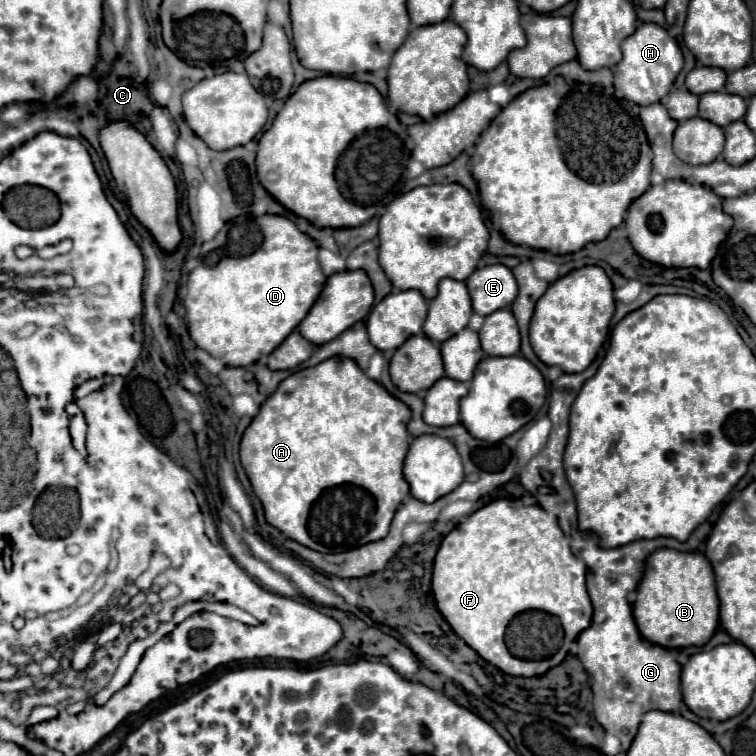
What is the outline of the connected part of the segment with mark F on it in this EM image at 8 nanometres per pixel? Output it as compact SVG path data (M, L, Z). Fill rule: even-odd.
M496 499L496 501L488 503L486 507L478 509L476 513L472 513L470 517L466 517L460 525L456 525L442 539L440 549L436 553L432 591L436 597L436 605L438 605L440 613L444 615L444 619L450 623L450 627L482 659L486 659L488 663L496 665L500 671L514 675L514 677L542 675L552 667L546 659L544 661L524 661L524 659L534 657L534 647L540 657L542 637L546 637L544 633L552 633L552 631L540 631L540 613L538 611L552 613L560 619L562 627L564 627L564 645L570 645L572 641L576 640L578 633L584 631L592 621L592 603L590 603L590 597L586 591L586 565L572 555L568 539L564 537L556 515L538 507L538 501L530 507L526 507L520 499Z

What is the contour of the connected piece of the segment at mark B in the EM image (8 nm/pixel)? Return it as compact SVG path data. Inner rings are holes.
M658 549L646 559L646 571L636 589L636 603L632 607L640 635L660 647L700 647L710 641L719 625L719 599L714 585L714 571L710 561L702 553L682 553L676 549Z

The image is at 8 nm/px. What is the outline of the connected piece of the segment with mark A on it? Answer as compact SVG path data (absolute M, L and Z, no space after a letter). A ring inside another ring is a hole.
M332 357L286 377L260 407L260 413L244 431L240 443L240 461L256 497L264 505L266 521L280 529L286 537L312 549L314 539L308 535L306 521L312 503L320 495L320 489L356 485L374 497L370 525L362 527L362 545L384 539L398 505L408 495L408 483L402 475L402 463L408 451L408 421L410 409L400 399L394 399L382 385L368 379L352 359Z

